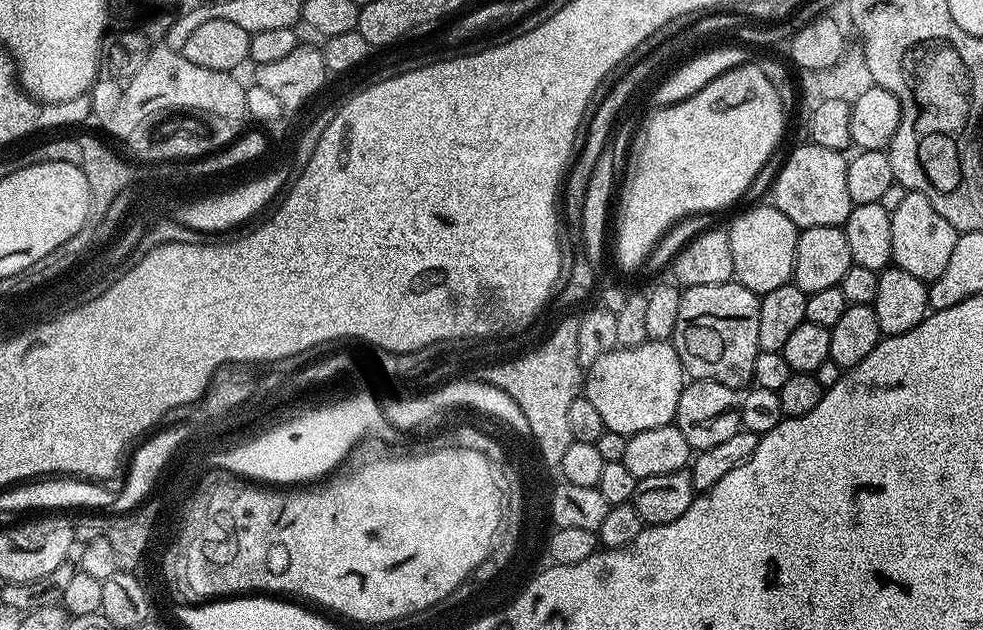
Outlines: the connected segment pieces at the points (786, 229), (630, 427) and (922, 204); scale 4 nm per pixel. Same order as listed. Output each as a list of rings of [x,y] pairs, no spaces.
[[[774,206],[752,208],[742,213],[732,225],[727,225],[726,231],[730,238],[730,254],[734,254],[735,283],[746,286],[746,290],[751,292],[763,294],[778,290],[778,286],[792,280],[798,229],[786,214]]]
[[[647,339],[643,344],[633,348],[617,346],[612,351],[602,354],[602,358],[598,358],[598,362],[594,362],[587,369],[582,392],[598,409],[598,414],[607,431],[630,437],[635,432],[654,430],[654,426],[666,426],[673,423],[678,410],[678,398],[682,394],[685,383],[686,373],[684,367],[680,365],[675,346],[667,340]]]
[[[905,191],[904,197],[897,202],[892,213],[892,259],[895,267],[906,270],[906,274],[914,274],[914,278],[931,282],[946,270],[950,253],[954,251],[957,230],[930,206],[930,198],[926,194]]]

